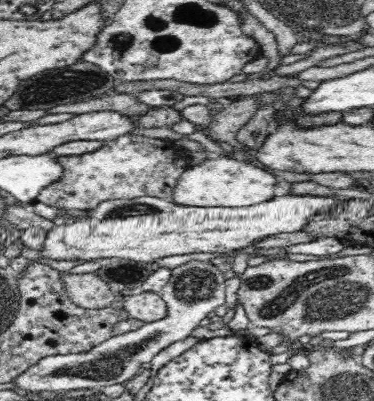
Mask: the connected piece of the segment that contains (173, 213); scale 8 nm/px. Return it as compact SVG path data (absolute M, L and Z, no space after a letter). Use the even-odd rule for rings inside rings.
M297 195L274 197L270 201L241 208L179 206L170 200L148 196L135 200L110 200L101 203L93 210L73 212L70 221L55 224L45 239L45 249L40 253L42 257L59 259L59 261L69 261L69 259L91 261L91 259L116 257L143 263L151 263L159 257L185 255L185 253L227 253L253 246L255 241L278 233L301 232L308 223L307 219L320 212L325 216L325 211L335 210L341 203L341 200L331 199L331 197L326 199Z

